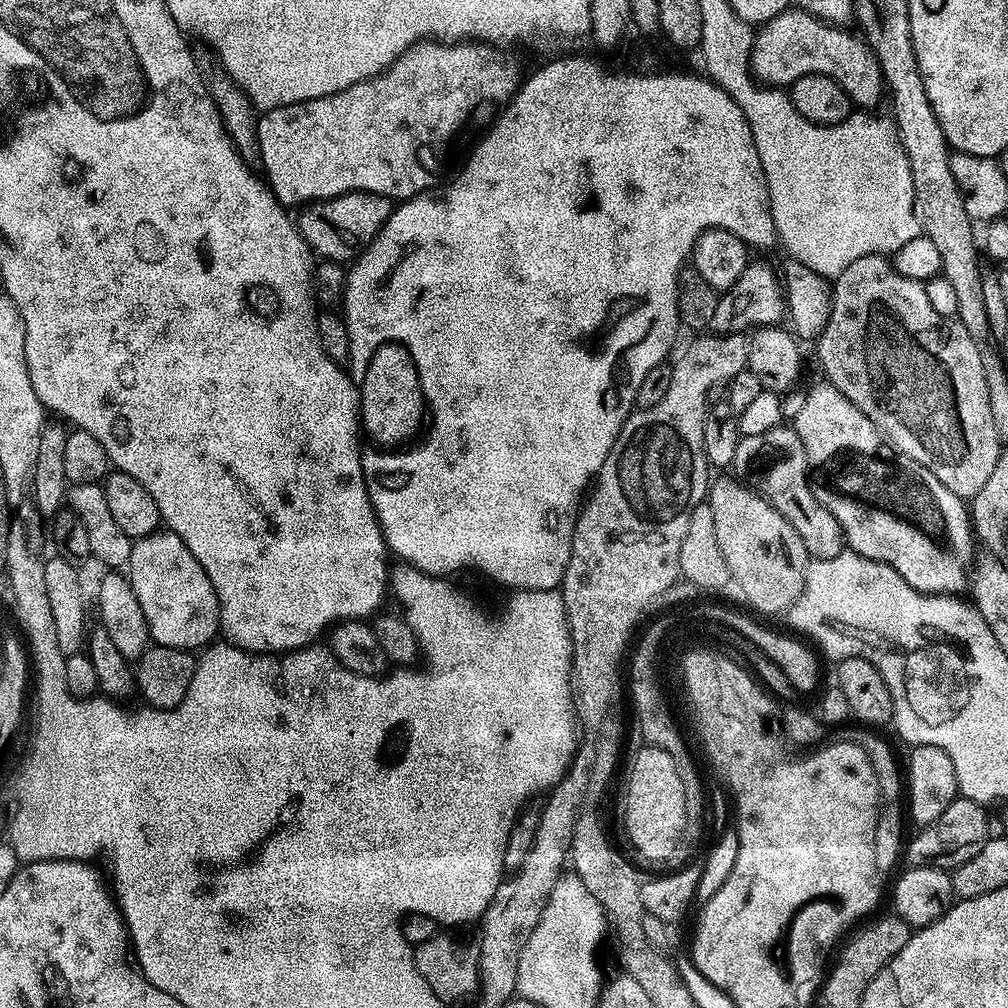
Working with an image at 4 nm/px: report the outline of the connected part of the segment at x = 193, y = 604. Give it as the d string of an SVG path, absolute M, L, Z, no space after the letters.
M157 530L139 537L130 550L126 575L142 614L146 614L153 645L200 650L213 643L212 635L217 635L220 626L220 603L206 570L178 534Z

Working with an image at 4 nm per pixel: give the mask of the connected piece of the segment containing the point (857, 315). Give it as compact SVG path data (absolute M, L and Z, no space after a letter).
M883 255L867 256L850 262L850 266L846 266L846 270L842 270L842 274L835 277L831 287L832 309L829 320L814 344L816 356L820 359L820 368L828 375L825 376L827 383L833 384L839 392L846 394L846 398L850 398L850 402L854 402L858 406L858 410L862 410L862 414L866 414L866 418L870 418L870 422L874 422L880 435L897 452L906 454L906 458L914 458L914 462L926 466L926 470L930 470L930 474L934 474L934 478L938 478L938 482L942 482L942 486L946 486L946 490L950 490L962 498L976 496L978 490L982 490L982 486L986 486L990 474L994 474L994 466L998 466L998 458L1002 451L1002 441L994 426L994 417L990 415L990 394L986 390L986 373L982 371L981 345L976 344L974 338L970 338L970 334L966 334L966 326L962 326L959 320L938 314L938 310L934 310L934 306L930 306L921 281L902 278L902 274L898 274L893 268L891 259L885 258Z

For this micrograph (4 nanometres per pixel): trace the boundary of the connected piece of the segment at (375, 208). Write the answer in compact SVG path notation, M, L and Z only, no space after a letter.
M347 192L329 200L318 200L299 209L298 227L304 241L317 257L328 262L351 262L382 230L394 204L373 192Z

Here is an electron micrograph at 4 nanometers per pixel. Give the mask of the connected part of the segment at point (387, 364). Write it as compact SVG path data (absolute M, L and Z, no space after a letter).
M386 342L368 360L366 374L360 381L360 423L363 433L376 442L377 447L392 450L412 439L420 430L422 422L426 420L426 401L421 390L421 382L417 376L417 368L413 358L403 345Z

